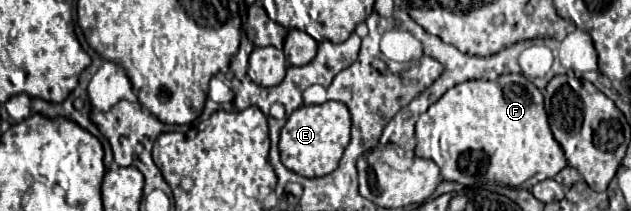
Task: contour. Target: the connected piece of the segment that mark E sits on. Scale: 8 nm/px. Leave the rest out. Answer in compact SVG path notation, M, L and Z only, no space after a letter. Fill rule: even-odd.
M324 102L320 106L300 106L280 130L282 164L304 178L322 178L338 168L344 148L350 140L350 112L342 102Z

